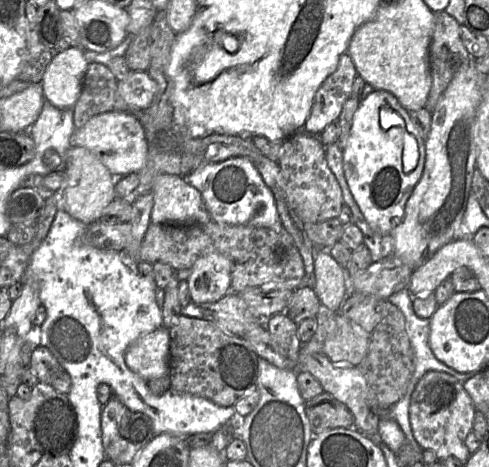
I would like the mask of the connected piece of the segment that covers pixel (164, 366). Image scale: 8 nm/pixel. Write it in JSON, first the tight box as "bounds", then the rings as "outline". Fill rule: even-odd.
{"bounds":[125,326,170,381],"outline":[[[161,326],[133,342],[125,352],[125,363],[146,381],[169,375],[170,332]]]}

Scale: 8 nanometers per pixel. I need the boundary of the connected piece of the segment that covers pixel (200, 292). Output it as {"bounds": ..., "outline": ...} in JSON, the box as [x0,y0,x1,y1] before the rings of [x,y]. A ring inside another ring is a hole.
{"bounds":[188,253,232,305],"outline":[[[210,253],[196,260],[188,271],[191,302],[196,305],[213,303],[231,291],[232,265],[219,253]]]}

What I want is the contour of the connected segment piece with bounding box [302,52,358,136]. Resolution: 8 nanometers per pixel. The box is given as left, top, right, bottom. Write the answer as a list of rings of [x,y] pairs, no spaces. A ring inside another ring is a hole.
[[[343,53],[336,70],[329,75],[317,90],[303,131],[319,136],[335,119],[352,94],[352,85],[357,76],[355,65],[349,54]]]

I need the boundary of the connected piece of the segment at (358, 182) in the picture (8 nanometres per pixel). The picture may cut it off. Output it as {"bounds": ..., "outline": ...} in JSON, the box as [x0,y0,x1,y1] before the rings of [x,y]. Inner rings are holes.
{"bounds":[343,90,425,236],"outline":[[[374,90],[354,113],[343,152],[343,170],[349,189],[369,226],[390,236],[404,215],[405,204],[425,165],[425,140],[408,112],[389,92]]]}

